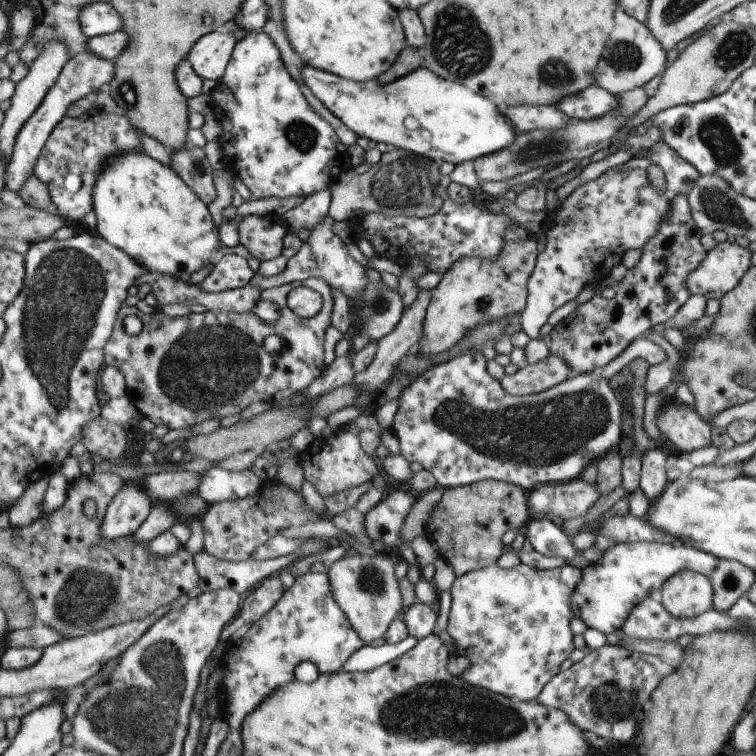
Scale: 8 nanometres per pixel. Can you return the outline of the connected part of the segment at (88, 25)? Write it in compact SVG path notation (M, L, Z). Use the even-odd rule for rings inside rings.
M107 1L85 5L80 12L80 21L89 39L121 31L124 25L123 17Z

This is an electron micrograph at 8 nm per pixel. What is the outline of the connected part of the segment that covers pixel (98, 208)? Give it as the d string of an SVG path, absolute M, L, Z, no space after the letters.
M144 151L115 155L98 174L93 191L96 230L100 236L131 252L151 272L179 276L184 281L201 266L213 264L221 240L207 203L172 167Z

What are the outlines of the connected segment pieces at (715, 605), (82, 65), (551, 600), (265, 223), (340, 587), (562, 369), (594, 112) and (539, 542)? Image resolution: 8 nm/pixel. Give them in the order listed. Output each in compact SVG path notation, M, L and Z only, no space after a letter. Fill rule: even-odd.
M718 559L707 577L713 593L712 608L718 613L728 610L753 584L753 572L749 568L727 559Z
M89 51L78 54L67 61L56 85L49 90L43 104L41 104L37 112L25 123L25 126L23 126L17 135L14 153L8 162L8 168L6 170L7 189L15 193L20 192L22 186L25 186L25 183L34 174L35 167L38 166L39 157L42 155L51 133L67 116L69 106L75 100L79 100L79 98L85 98L85 96L89 96L93 92L97 94L103 84L110 84L114 77L114 72L114 62L111 64L111 62L107 62L104 58L95 56Z
M497 562L490 567L478 571L471 571L466 575L457 577L451 590L452 604L450 607L450 621L447 629L456 640L458 652L470 660L469 668L462 674L463 678L475 686L496 692L503 696L515 697L522 701L535 701L544 691L547 683L551 682L552 678L557 676L561 664L563 664L563 662L571 656L571 652L576 649L576 646L573 645L573 630L571 630L571 620L576 616L572 607L572 596L574 595L575 589L579 586L582 576L583 569L571 564L554 569L538 569L521 563L515 568L504 569Z
M247 215L238 223L239 243L262 264L283 254L283 240L289 234L281 216Z
M378 548L374 554L350 553L328 567L335 600L346 612L347 618L359 636L369 644L375 638L384 638L390 624L404 616L404 598L401 580L395 576L395 562L385 549Z
M551 355L541 362L529 363L514 375L504 375L502 385L514 395L540 393L572 378L570 364L557 355Z
M591 85L574 95L563 97L555 105L557 109L571 119L594 119L608 115L618 109L618 100L614 94L597 85Z
M533 518L524 529L524 535L541 554L565 559L581 555L573 546L572 538L553 520Z

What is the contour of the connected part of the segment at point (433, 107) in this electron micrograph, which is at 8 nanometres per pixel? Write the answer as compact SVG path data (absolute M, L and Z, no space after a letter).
M305 64L303 70L317 98L359 137L424 154L439 164L475 161L507 148L519 134L498 105L459 83L435 76L425 66L403 76L403 80L384 85L378 78L359 82Z

